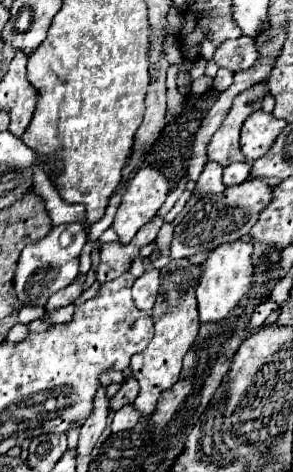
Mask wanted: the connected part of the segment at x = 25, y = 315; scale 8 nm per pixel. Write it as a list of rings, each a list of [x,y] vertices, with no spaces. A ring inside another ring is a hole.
[[[23,307],[19,313],[17,313],[17,321],[19,323],[29,323],[33,319],[39,319],[43,315],[45,309],[31,309],[31,307]]]

